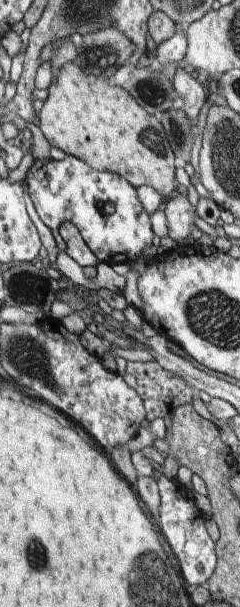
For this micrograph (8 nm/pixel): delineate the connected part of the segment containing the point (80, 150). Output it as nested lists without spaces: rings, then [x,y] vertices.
[[[84,61],[66,62],[64,67],[61,67],[57,80],[49,85],[47,99],[42,102],[39,118],[36,118],[38,133],[43,135],[51,146],[85,161],[90,167],[117,173],[129,180],[135,188],[152,186],[165,199],[169,199],[176,187],[175,153],[172,153],[161,120],[147,112],[125,88],[111,83],[108,77],[102,78],[96,71],[84,69],[83,64]]]

